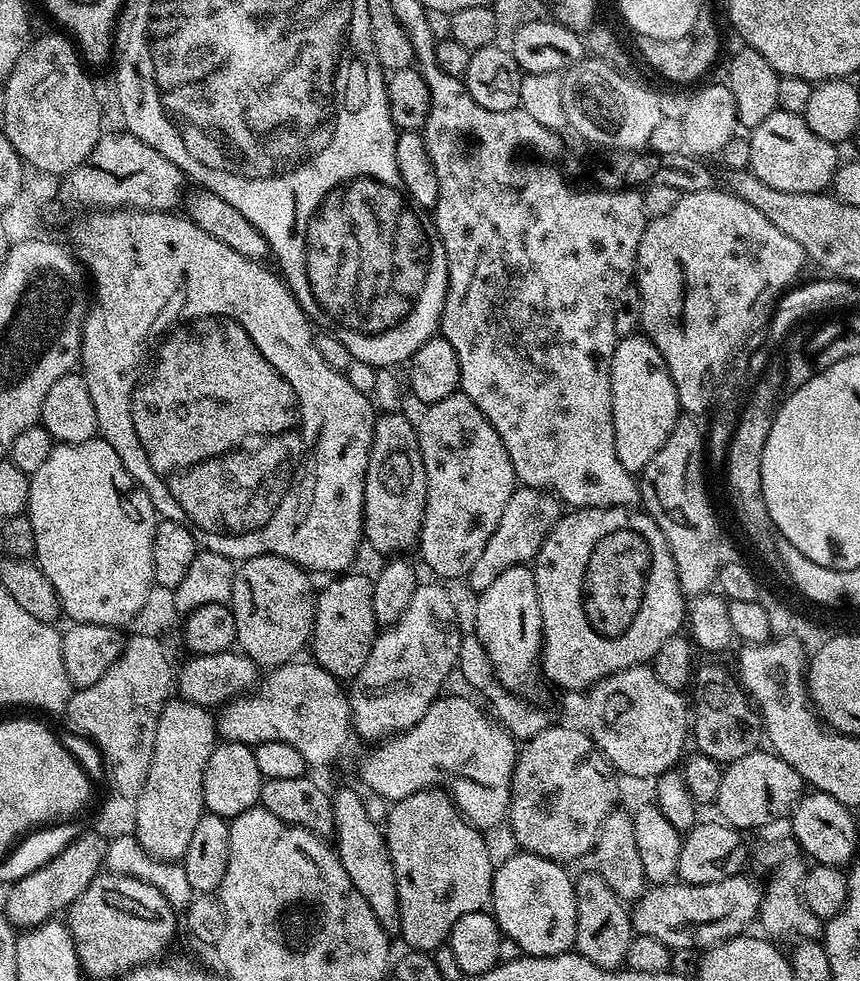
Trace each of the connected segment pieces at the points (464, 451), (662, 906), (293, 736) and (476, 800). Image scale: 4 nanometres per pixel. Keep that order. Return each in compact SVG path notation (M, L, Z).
M457 390L442 398L442 402L434 402L423 409L424 417L418 420L416 437L420 443L422 462L426 470L426 510L418 541L418 553L424 564L433 572L433 577L441 581L456 580L467 577L470 566L478 562L482 550L486 550L486 542L490 542L490 534L502 519L502 510L506 510L506 502L516 493L518 481L514 474L514 466L510 462L510 454L506 454L506 446L502 446L502 438L498 438L498 430L490 426L490 422L470 402L470 398Z
M745 874L727 876L702 886L673 882L653 884L631 905L632 931L637 936L658 938L668 948L707 950L723 940L745 931L748 923L760 914L761 885Z
M289 662L279 664L271 669L268 676L259 681L256 687L243 696L235 696L223 705L218 712L218 732L225 741L237 744L257 746L268 742L282 742L292 746L308 766L320 768L323 764L332 764L339 756L344 756L352 748L354 729L352 726L352 712L348 709L348 692L345 685L326 670L319 668L315 662L300 664Z
M441 695L414 727L369 748L360 764L360 776L374 795L387 802L423 788L441 788L475 828L489 830L508 815L518 741L467 695Z

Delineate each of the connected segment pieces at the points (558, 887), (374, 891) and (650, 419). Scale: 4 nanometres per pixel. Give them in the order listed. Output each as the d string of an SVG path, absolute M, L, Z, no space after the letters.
M516 850L513 856L508 856L504 861L497 863L495 865L494 871L492 873L492 899L490 901L490 911L496 920L496 925L499 926L501 933L505 937L513 940L520 948L521 953L526 956L557 956L563 952L573 951L576 942L576 885L574 883L573 877L570 875L568 877L568 872L563 863L557 862L555 860L547 860L542 858L538 854L533 852L525 852L523 850Z
M340 788L332 796L334 808L334 847L336 857L342 862L342 870L346 870L350 882L354 882L354 890L366 898L366 906L374 912L374 918L389 934L400 931L400 907L398 906L398 890L394 878L394 866L388 853L388 842L385 833L372 821L364 800L352 788Z
M633 334L617 339L616 349L612 355L612 365L608 371L612 387L612 421L614 422L614 450L618 454L618 462L628 472L640 474L650 462L650 458L661 450L666 438L674 429L675 422L682 415L678 402L678 390L674 390L674 378L670 378L670 370L658 354L658 346L643 334Z

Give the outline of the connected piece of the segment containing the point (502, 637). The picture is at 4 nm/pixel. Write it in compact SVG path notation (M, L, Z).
M515 564L510 570L498 574L486 590L479 593L476 604L476 635L486 646L490 662L494 666L498 682L517 696L531 697L531 692L542 684L542 669L538 663L544 643L542 614L538 606L536 583L532 568Z

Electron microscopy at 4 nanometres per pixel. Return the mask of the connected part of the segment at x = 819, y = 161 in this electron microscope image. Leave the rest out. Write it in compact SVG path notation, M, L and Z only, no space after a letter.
M777 110L766 122L751 129L746 159L752 163L749 164L751 172L758 174L766 186L774 186L774 190L824 192L838 169L836 152L837 145L818 138L803 116Z

